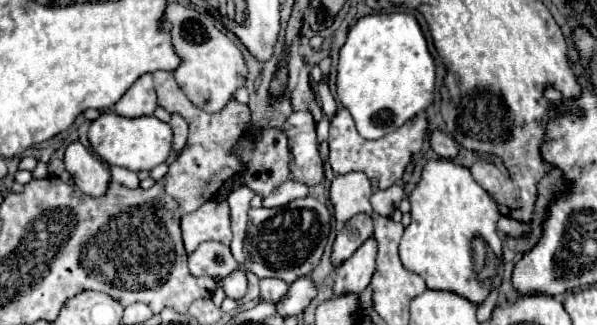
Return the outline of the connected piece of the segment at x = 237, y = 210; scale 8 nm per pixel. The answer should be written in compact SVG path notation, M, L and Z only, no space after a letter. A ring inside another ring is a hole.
M239 186L237 190L233 190L227 196L227 204L231 210L231 230L233 230L231 252L233 252L233 256L241 268L245 266L243 238L245 238L245 230L247 230L247 210L249 210L249 202L253 196L255 196L255 192L249 190L247 186Z

